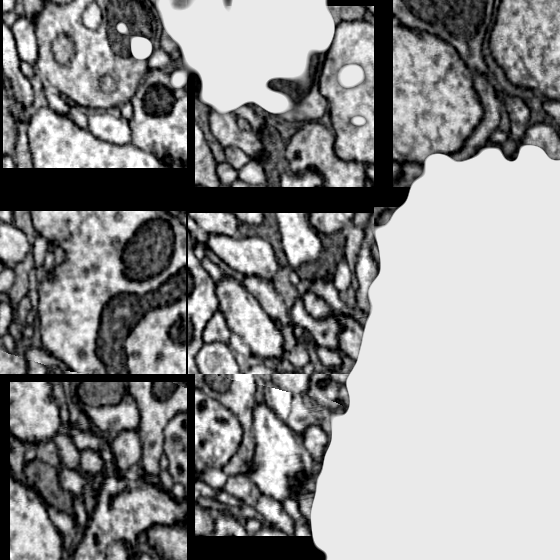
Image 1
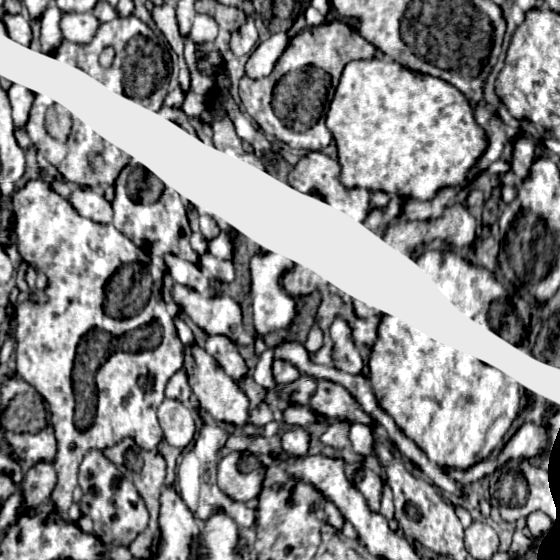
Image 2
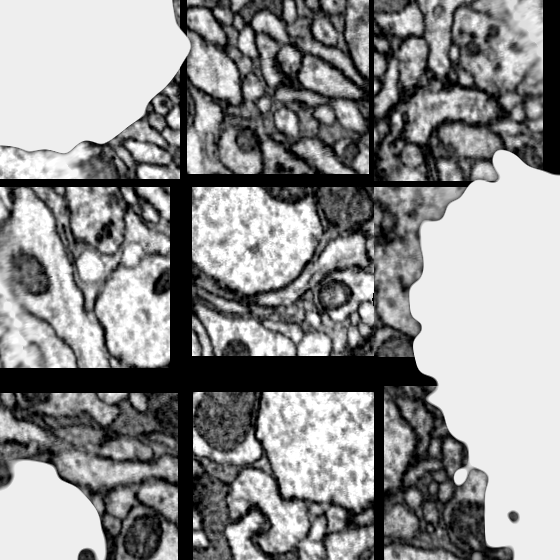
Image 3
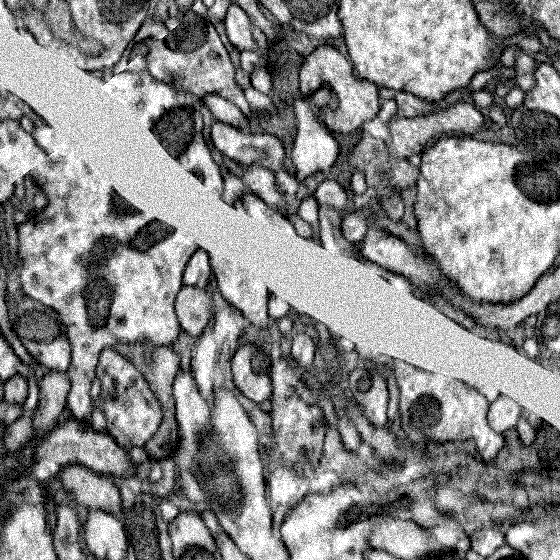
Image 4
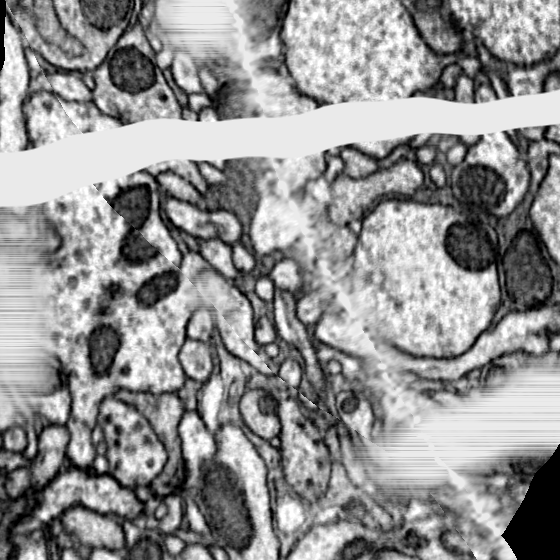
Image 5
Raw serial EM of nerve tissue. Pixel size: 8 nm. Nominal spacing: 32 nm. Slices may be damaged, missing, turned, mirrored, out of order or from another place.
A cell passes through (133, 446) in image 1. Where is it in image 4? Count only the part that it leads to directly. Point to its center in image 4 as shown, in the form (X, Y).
(55, 388)

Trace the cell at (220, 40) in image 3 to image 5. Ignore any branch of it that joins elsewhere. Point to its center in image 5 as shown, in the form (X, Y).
(218, 254)

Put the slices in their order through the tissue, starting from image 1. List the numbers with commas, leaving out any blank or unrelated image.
1, 2, 3, 4, 5

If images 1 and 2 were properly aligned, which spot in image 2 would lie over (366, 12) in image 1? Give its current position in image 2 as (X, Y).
(379, 52)

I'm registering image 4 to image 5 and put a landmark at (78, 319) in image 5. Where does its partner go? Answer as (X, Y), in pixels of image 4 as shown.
(72, 274)

